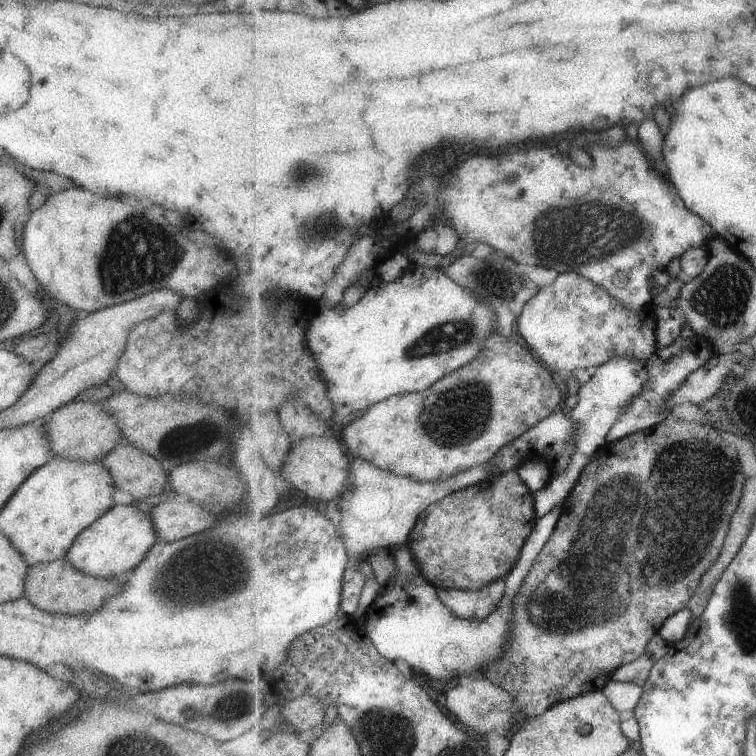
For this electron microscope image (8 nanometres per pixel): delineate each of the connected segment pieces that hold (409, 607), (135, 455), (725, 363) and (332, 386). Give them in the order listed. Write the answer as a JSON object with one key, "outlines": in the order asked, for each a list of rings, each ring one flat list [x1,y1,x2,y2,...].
{"outlines":[[[557,506,549,514,536,520,534,533,527,540,526,546,523,546,519,561,505,577,504,600,498,610,485,621,456,618,443,602,439,602,438,590,428,584,420,574,420,569,416,566,412,551,407,544,401,546,399,550,394,550,398,567,396,586,385,591,381,589,363,622,379,653,391,661,405,661,412,668,412,672,419,672,427,677,433,676,437,680,445,680,445,678,453,680,449,685,463,680,465,676,467,678,479,676,482,666,499,659,504,647,510,641,514,597,519,593,533,564,551,539,562,510]],[[128,442,117,444,99,462,110,473,116,489,128,493,135,502,168,491,168,474,163,466]],[[716,353,705,366,693,372,687,381,677,390,669,400,671,409,678,404,705,405,705,402,721,390,721,384,731,372,731,364,735,364,737,358,729,354]],[[413,265,397,281,387,282,378,279,354,306,347,308,338,305,335,309,326,309,324,308,323,300,319,300,319,302,319,312,314,316,315,322,311,322,311,338,308,336,308,344,312,354,319,362,320,370,323,372,323,379,328,389,328,398,338,406,349,406,351,410,361,411,368,406,371,408,394,395,428,390,435,385,435,382,442,380,445,376,451,374,453,370,477,360,481,356,483,348,486,348,488,339,495,333,497,326,497,314,495,314,495,310,489,304,481,302,477,295,467,290,466,287,460,286,446,274,445,270,427,268,427,266]]]}

